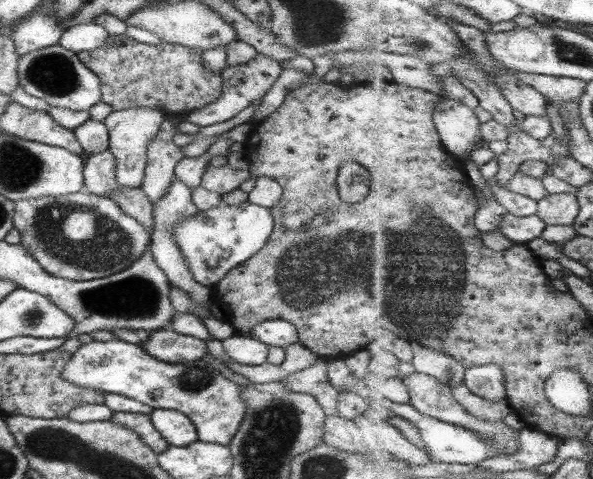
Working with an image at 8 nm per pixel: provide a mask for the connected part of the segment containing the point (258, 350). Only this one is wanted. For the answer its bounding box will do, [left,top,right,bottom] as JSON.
[220,334,268,366]

